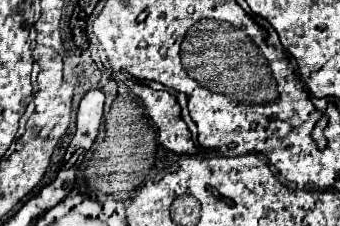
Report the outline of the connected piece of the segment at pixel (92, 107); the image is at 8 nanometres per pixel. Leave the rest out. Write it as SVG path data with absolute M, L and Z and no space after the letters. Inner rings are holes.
M90 89L80 101L76 117L76 133L72 137L66 155L74 153L78 147L84 149L92 147L102 121L102 111L104 111L104 93L100 89Z

